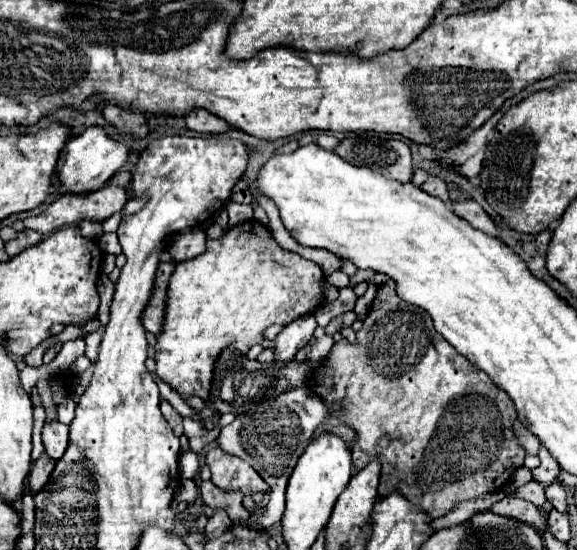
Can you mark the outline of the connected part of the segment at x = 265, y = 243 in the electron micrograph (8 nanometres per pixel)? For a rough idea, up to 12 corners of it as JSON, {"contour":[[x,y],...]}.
{"contour":[[256,221],[176,263],[156,373],[204,401],[218,353],[316,311],[322,269]]}

